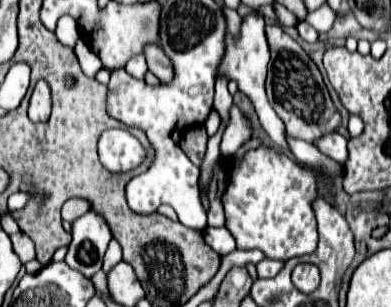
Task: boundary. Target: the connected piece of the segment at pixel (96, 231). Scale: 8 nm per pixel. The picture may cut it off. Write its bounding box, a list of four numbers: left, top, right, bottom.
[65,210,111,278]

